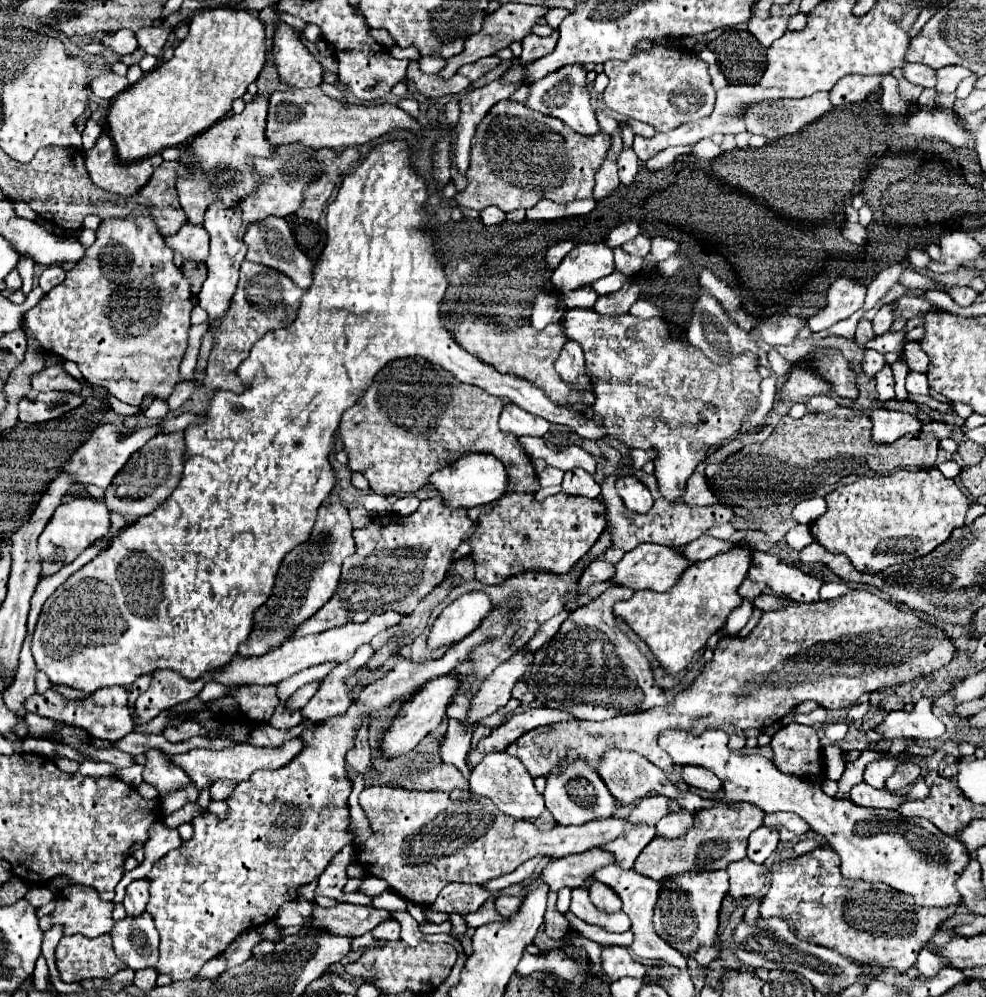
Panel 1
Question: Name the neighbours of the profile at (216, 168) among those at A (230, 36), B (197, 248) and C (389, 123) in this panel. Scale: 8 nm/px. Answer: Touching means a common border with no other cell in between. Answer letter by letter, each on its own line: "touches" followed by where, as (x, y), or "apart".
A: touches (205, 130)
B: touches (194, 224)
C: touches (266, 125)

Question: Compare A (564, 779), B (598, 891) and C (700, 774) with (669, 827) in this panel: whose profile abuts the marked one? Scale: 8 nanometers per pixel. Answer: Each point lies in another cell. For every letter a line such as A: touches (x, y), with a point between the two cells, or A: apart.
A: apart
B: apart
C: apart

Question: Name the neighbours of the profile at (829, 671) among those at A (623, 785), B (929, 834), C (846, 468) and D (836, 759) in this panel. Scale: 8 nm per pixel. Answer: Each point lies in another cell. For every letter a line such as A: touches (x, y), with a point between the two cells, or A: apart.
A: touches (633, 751)
B: touches (681, 729)
C: apart
D: apart

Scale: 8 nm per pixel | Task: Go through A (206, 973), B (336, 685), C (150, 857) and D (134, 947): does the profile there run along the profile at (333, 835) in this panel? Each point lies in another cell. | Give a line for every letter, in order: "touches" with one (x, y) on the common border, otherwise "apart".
A: touches (204, 964)
B: touches (336, 715)
C: touches (162, 857)
D: touches (158, 936)

